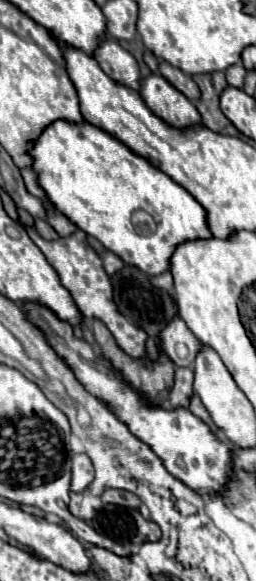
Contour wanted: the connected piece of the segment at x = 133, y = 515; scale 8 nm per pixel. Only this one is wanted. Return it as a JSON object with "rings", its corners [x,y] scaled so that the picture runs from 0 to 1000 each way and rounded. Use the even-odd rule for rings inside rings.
{"rings":[[[410,871],[387,881],[387,909],[395,919],[465,936],[566,936],[629,926],[629,912],[605,898],[566,895],[535,878],[465,871]]]}

